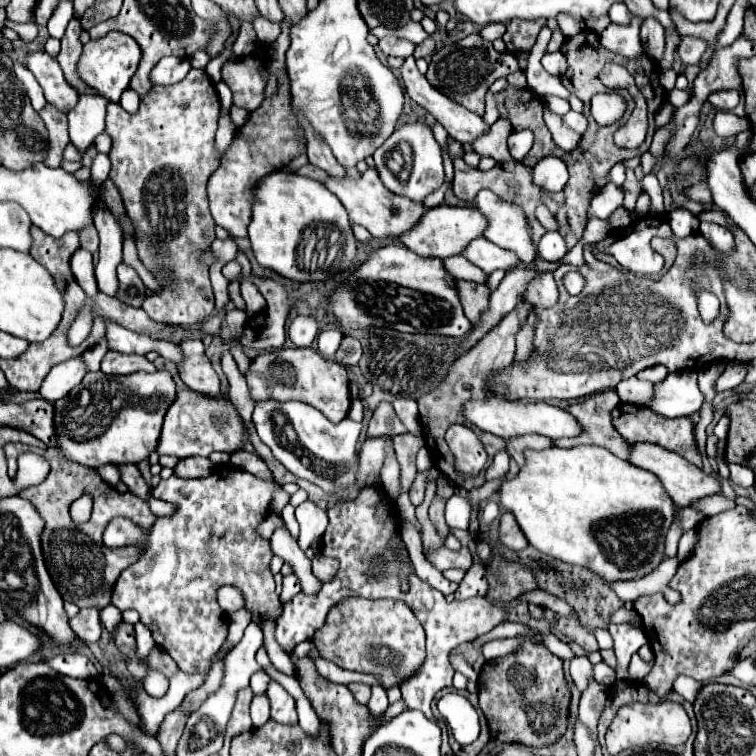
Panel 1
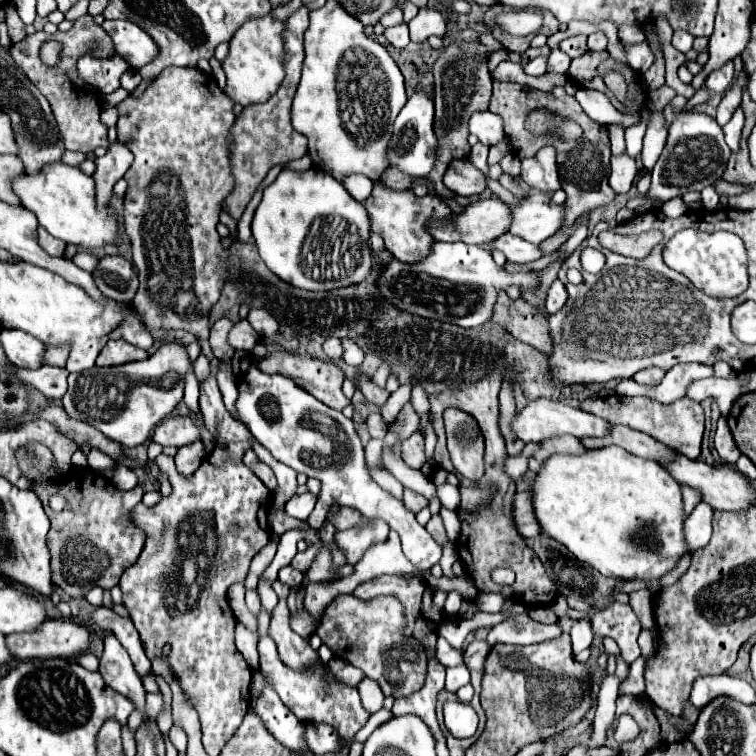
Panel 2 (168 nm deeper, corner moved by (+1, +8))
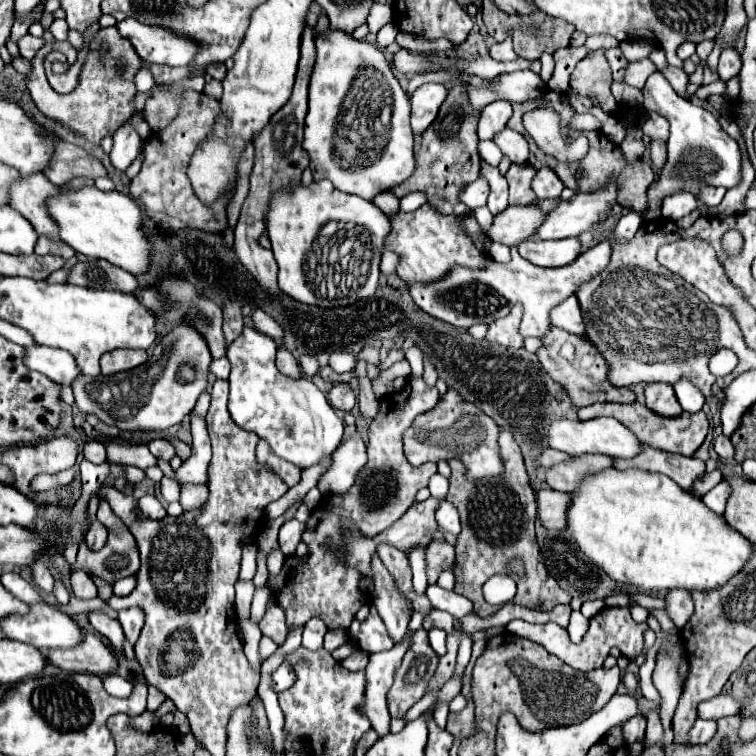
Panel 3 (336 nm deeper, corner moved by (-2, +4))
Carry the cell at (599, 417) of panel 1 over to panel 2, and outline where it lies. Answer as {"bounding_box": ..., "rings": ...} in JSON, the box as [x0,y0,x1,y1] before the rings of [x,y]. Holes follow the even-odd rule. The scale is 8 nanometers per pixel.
{"bounding_box":[580,425,674,461],"rings":[[[612,425],[612,433],[608,433],[608,437],[584,437],[584,439],[580,439],[580,443],[586,449],[618,445],[632,455],[638,455],[644,459],[654,459],[654,461],[668,461],[674,455],[672,449],[654,441],[650,435],[646,435],[642,431],[634,431],[624,425]]]}

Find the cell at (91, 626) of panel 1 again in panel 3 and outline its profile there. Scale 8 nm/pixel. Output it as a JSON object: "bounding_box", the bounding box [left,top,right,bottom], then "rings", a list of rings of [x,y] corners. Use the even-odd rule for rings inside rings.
{"bounding_box":[119,609,143,643],"rings":[[[125,609],[119,611],[119,623],[131,643],[139,639],[139,631],[143,627],[143,609]]]}

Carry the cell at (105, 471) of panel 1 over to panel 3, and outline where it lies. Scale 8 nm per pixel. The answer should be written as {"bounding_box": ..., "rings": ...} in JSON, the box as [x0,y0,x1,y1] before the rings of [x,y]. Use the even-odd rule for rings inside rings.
{"bounding_box":[83,441,107,463],"rings":[[[87,441],[83,445],[83,457],[87,461],[93,461],[93,463],[105,463],[107,457],[105,457],[105,445],[101,441]]]}

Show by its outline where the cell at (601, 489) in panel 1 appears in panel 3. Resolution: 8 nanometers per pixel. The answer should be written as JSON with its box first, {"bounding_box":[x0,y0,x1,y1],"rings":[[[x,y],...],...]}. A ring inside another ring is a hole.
{"bounding_box":[567,469,753,591],"rings":[[[607,469],[597,475],[587,475],[573,491],[567,511],[567,527],[579,549],[613,581],[635,585],[643,591],[719,589],[719,585],[725,585],[735,573],[739,573],[739,569],[743,569],[753,553],[753,543],[737,533],[737,529],[731,529],[723,515],[707,509],[699,497],[683,491],[673,479],[641,469]]]}

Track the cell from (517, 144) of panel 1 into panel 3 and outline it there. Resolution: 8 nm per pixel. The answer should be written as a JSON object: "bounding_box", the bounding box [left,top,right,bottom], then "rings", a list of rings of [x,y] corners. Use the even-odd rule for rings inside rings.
{"bounding_box":[461,177,489,211],"rings":[[[479,177],[467,189],[461,189],[461,203],[465,203],[471,211],[475,211],[487,203],[487,195],[489,195],[489,185],[483,177]]]}

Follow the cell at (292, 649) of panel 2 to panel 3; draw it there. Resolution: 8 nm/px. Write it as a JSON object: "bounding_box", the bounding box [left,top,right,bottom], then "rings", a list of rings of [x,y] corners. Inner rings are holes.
{"bounding_box":[259,603,287,645],"rings":[[[271,603],[263,615],[263,619],[259,621],[259,629],[265,637],[273,639],[277,645],[285,643],[287,637],[287,625],[285,625],[285,613],[281,607],[277,607],[275,603]]]}

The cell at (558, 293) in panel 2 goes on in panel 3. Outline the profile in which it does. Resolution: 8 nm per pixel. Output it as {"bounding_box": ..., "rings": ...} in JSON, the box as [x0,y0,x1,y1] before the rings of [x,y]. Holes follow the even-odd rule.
{"bounding_box":[551,297,585,335],"rings":[[[569,297],[561,305],[557,305],[551,311],[551,323],[559,329],[565,329],[575,335],[585,335],[585,325],[583,325],[583,315],[577,297]]]}

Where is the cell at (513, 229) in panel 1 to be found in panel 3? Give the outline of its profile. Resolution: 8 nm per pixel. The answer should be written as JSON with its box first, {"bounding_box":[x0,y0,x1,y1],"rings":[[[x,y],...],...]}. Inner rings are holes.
{"bounding_box":[539,179,617,239],"rings":[[[611,179],[607,185],[593,193],[577,193],[569,201],[561,201],[545,223],[539,227],[539,239],[565,239],[579,237],[585,231],[599,227],[617,203],[617,183]]]}

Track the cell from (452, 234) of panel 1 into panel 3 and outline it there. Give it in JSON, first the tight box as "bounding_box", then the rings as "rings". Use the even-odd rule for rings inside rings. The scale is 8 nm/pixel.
{"bounding_box":[489,205,547,247],"rings":[[[539,205],[507,207],[503,213],[495,217],[489,229],[489,239],[509,247],[519,245],[519,241],[525,239],[539,239],[535,237],[535,233],[539,225],[543,225],[543,217],[547,217],[547,213],[541,211]]]}

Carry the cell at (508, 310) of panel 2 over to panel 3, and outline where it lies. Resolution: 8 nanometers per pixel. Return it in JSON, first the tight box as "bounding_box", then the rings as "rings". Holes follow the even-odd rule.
{"bounding_box":[537,327,635,409],"rings":[[[553,327],[543,337],[543,347],[537,351],[537,357],[543,365],[543,369],[567,389],[567,395],[571,397],[571,403],[575,409],[587,407],[597,401],[613,401],[613,403],[635,403],[635,391],[633,389],[621,389],[607,381],[607,361],[605,357],[585,339],[573,333],[567,333],[563,329]]]}

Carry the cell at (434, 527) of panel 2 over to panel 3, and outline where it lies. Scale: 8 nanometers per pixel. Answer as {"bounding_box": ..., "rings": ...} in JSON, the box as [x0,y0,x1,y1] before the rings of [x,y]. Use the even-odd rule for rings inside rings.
{"bounding_box":[427,541,455,583],"rings":[[[431,541],[427,547],[427,581],[437,583],[441,571],[449,569],[455,563],[455,549],[449,543]]]}

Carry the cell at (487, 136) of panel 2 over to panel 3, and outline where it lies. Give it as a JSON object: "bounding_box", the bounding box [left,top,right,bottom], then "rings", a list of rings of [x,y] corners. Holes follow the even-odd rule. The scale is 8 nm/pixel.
{"bounding_box":[495,127,529,163],"rings":[[[505,127],[501,133],[495,135],[495,143],[513,163],[527,163],[529,145],[527,145],[527,139],[517,131],[511,131],[509,127]]]}

